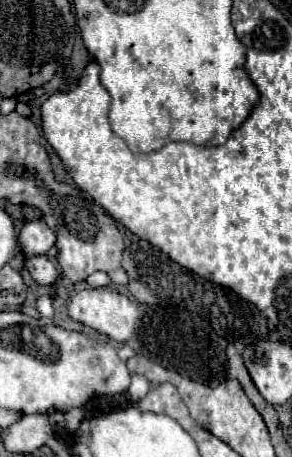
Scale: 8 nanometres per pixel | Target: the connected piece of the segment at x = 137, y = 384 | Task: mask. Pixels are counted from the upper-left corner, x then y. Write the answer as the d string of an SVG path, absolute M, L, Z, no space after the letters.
M133 375L131 377L131 385L129 385L129 397L131 397L131 401L133 403L141 401L147 395L147 391L149 391L149 381L145 377L141 377L141 375Z

